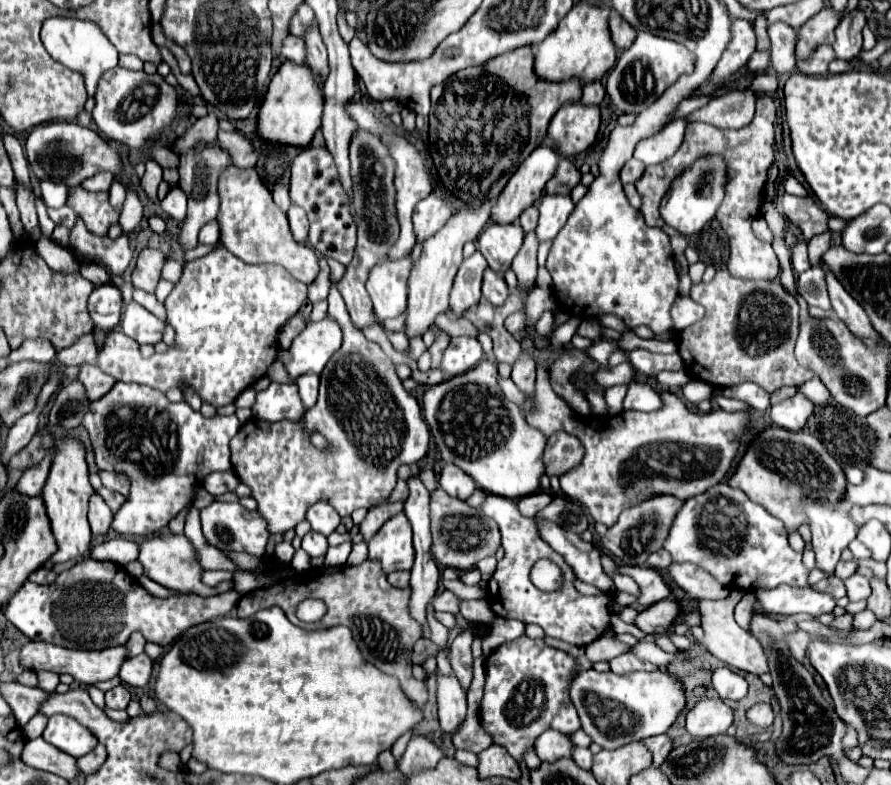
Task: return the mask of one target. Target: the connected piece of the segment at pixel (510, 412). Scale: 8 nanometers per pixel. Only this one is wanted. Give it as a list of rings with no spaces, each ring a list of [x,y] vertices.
[[[489,360],[479,362],[467,374],[461,374],[437,386],[431,386],[423,396],[423,416],[425,416],[425,422],[429,424],[431,436],[435,438],[441,458],[445,462],[461,466],[475,480],[477,488],[489,494],[511,498],[511,500],[523,498],[539,490],[539,480],[545,474],[543,452],[547,448],[547,438],[537,428],[531,428],[525,422],[517,404],[509,402],[503,396],[497,384],[497,368]]]

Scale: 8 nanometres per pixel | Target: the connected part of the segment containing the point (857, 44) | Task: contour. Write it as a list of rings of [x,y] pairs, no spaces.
[[[853,10],[845,14],[835,28],[833,50],[839,60],[853,60],[861,50],[861,30],[865,26],[865,14],[861,10]]]

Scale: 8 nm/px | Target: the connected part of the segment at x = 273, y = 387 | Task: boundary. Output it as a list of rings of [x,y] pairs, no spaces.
[[[271,382],[267,390],[257,394],[251,410],[255,418],[263,418],[269,422],[279,422],[279,420],[301,422],[301,418],[305,416],[305,406],[299,398],[295,384]]]

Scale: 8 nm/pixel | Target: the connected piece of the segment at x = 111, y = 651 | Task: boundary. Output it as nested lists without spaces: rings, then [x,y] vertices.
[[[27,642],[21,648],[21,664],[29,670],[53,670],[57,674],[71,674],[77,682],[89,686],[89,684],[97,684],[101,680],[111,680],[119,674],[121,664],[127,660],[127,648],[125,646],[115,646],[115,648],[107,648],[101,652],[95,650],[67,650],[61,646],[55,646],[51,642]]]

